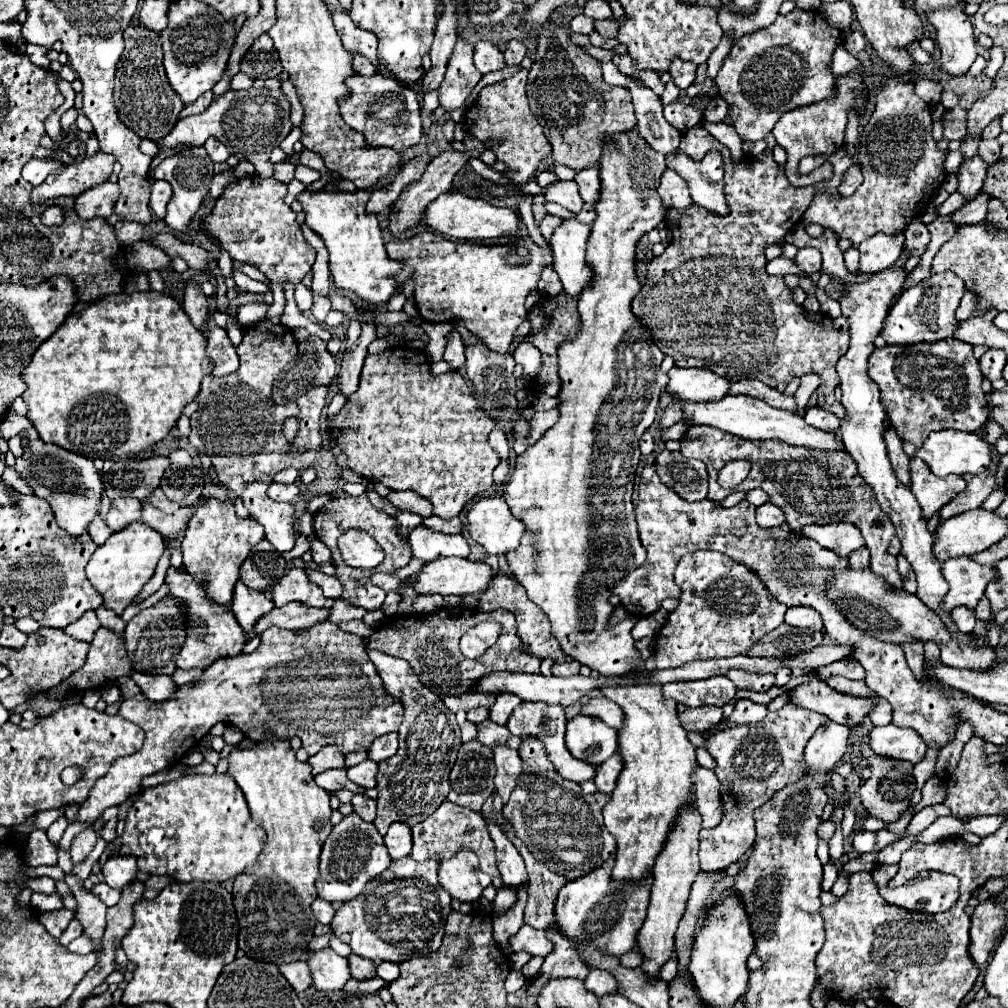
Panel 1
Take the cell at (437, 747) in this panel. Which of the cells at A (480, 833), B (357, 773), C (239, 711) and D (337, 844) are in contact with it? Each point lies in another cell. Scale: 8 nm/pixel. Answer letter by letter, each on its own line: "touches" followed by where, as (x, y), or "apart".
A: touches (429, 815)
B: touches (376, 774)
C: touches (397, 700)
D: touches (377, 830)

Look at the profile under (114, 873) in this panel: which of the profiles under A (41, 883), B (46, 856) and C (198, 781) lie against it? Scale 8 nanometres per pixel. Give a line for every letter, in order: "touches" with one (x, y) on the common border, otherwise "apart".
A: apart
B: apart
C: touches (132, 855)

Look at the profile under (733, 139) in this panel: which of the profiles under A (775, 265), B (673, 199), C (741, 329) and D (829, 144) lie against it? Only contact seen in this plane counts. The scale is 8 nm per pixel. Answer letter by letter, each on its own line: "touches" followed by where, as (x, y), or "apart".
A: apart
B: apart
C: touches (722, 143)
D: apart

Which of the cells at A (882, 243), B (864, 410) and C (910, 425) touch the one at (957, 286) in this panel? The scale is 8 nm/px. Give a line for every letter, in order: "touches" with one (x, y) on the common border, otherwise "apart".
A: apart
B: touches (888, 310)
C: touches (920, 342)

